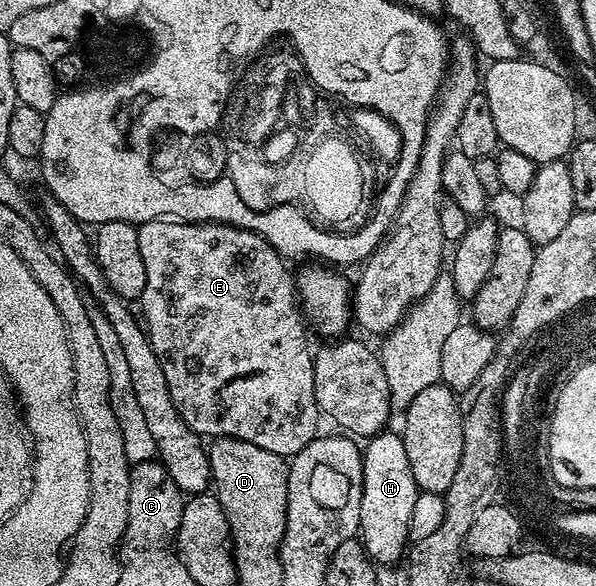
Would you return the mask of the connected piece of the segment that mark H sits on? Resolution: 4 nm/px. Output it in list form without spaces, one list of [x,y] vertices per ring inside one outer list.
[[[384,432],[375,435],[362,447],[362,454],[364,480],[358,533],[372,562],[379,566],[394,567],[395,561],[398,558],[400,561],[408,549],[411,537],[409,520],[413,520],[413,504],[417,504],[417,496],[421,491],[419,485],[413,480],[413,468],[409,468],[409,452],[405,452],[405,444],[398,433]]]

